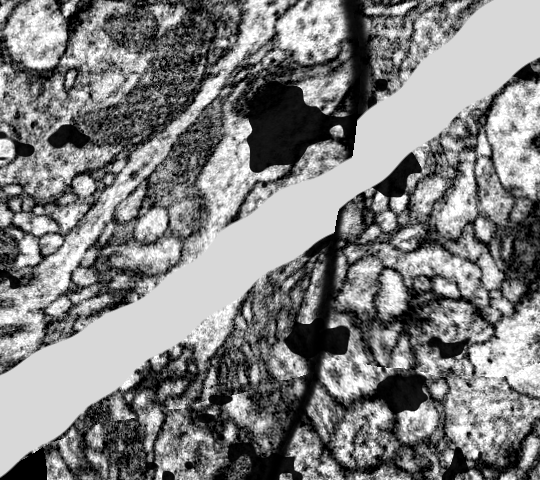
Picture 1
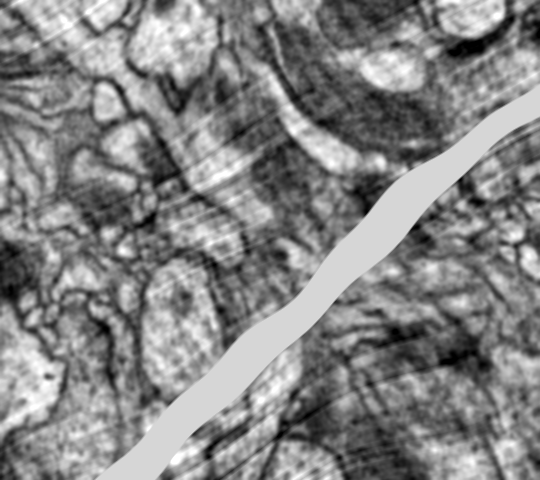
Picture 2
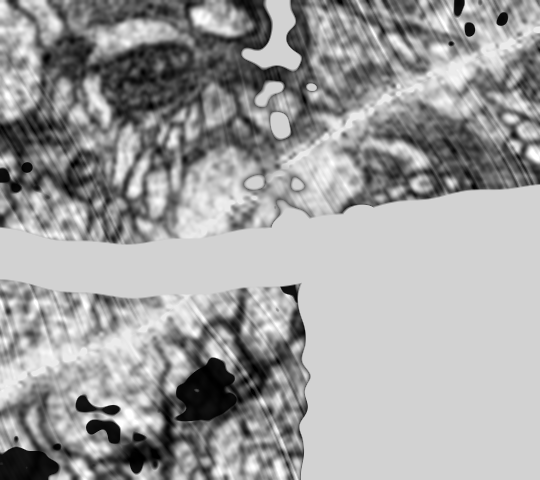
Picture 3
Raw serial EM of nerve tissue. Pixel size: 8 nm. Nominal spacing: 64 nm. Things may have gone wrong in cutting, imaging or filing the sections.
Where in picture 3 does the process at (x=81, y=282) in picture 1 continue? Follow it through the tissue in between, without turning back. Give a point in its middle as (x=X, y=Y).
(x=421, y=184)

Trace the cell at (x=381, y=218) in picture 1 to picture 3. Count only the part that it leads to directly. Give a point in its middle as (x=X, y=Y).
(x=192, y=129)

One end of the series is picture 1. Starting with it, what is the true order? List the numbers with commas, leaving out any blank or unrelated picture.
1, 2, 3

